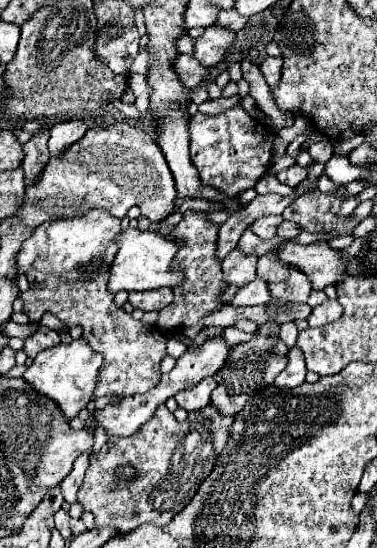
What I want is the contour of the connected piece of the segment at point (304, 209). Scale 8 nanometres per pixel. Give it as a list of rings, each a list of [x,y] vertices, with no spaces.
[[[315,190],[315,192],[303,194],[303,198],[297,198],[297,202],[293,202],[293,206],[289,206],[283,212],[283,218],[297,222],[301,230],[307,230],[307,232],[349,234],[357,226],[357,222],[353,222],[351,216],[345,220],[337,218],[341,204],[343,204],[343,198],[329,196]]]

